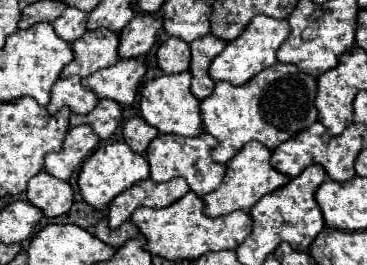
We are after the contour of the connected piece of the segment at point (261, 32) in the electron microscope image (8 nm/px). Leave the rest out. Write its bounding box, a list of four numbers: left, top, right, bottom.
[209,16,289,84]

